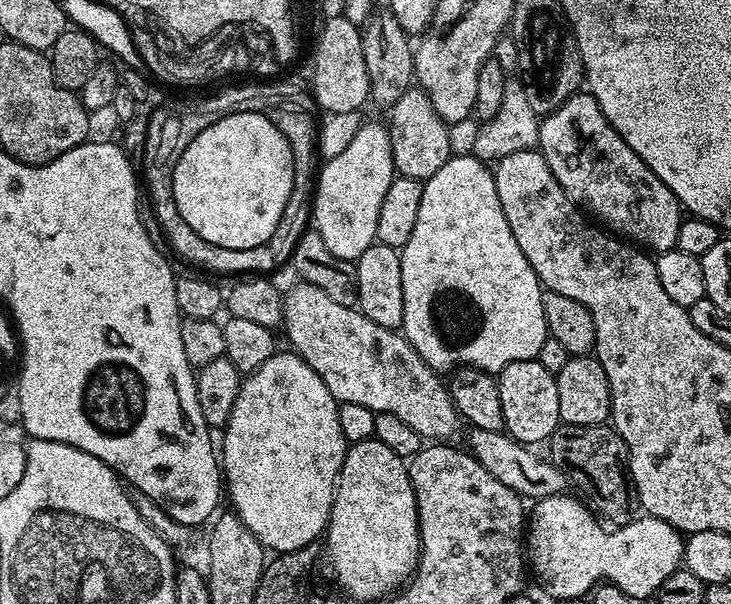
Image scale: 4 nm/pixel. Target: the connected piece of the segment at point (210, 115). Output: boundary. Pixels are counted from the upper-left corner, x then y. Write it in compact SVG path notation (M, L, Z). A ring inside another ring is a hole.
M201 95L198 100L192 100L189 104L176 104L169 112L156 110L151 113L148 122L148 134L142 141L144 147L144 172L142 168L142 184L148 187L148 196L152 199L152 212L168 239L168 244L188 264L197 264L205 273L217 272L220 276L232 276L235 272L240 274L272 274L275 268L280 268L289 263L292 251L296 243L300 241L296 236L271 236L267 244L254 246L250 250L230 250L226 246L214 246L214 242L206 242L194 229L187 224L186 218L178 214L178 202L174 202L174 186L172 175L174 166L178 166L178 158L214 122L221 120L224 115L220 112L208 112L208 104L212 104L212 95Z

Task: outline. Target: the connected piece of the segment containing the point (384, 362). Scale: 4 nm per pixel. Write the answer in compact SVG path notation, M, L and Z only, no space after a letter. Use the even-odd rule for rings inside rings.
M296 282L296 285L294 285L289 292L286 292L284 296L282 330L288 334L288 338L292 342L292 344L290 344L291 351L301 356L301 358L314 369L318 374L318 378L322 378L322 382L326 382L326 386L330 390L332 397L340 404L355 402L357 406L366 406L369 410L377 414L382 412L394 414L394 418L402 418L402 422L406 422L406 426L410 426L410 430L418 430L420 437L428 442L451 441L453 439L451 436L459 430L460 424L462 425L462 417L459 410L454 406L449 385L445 383L445 381L444 384L440 381L443 380L441 373L435 372L434 369L421 358L418 354L418 350L414 350L414 346L410 346L410 342L407 338L397 331L397 329L378 326L378 322L366 318L366 314L361 312L359 307L347 308L346 306L341 306L340 303L334 302L334 298L330 298L330 294L322 294L322 290L318 290L318 286L310 286L303 282Z

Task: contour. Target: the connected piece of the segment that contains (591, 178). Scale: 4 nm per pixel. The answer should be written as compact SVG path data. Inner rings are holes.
M587 90L576 92L570 98L566 98L566 102L558 106L558 110L549 112L541 119L538 151L546 158L550 174L558 178L558 186L566 190L568 197L585 213L593 217L596 215L595 219L611 229L617 237L633 245L643 246L656 254L668 252L676 247L682 219L680 199L672 193L670 186L666 186L666 182L662 182L662 178L658 178L658 174L654 174L654 170L650 170L650 166L646 166L646 162L642 162L642 158L638 158L638 154L634 154L634 150L630 150L622 134L618 134L618 130L610 126L606 114L602 114L591 92Z

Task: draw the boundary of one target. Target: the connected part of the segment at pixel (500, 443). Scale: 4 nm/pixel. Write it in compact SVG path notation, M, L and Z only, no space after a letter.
M472 428L469 431L467 451L471 452L474 459L502 486L510 486L521 498L539 498L543 496L558 495L565 491L566 477L555 464L544 460L540 456L535 456L533 449L529 445L522 444L515 440L513 436L508 435L507 431L495 432L494 430L482 430L481 428Z

